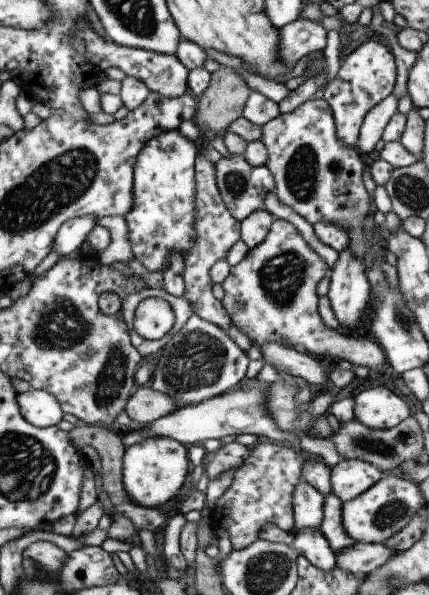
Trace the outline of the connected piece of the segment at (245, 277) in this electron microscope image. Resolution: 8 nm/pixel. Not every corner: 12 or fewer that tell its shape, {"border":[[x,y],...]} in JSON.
{"border":[[291,223],[221,283],[232,325],[259,348],[383,371],[374,340],[325,327],[324,260]]}

